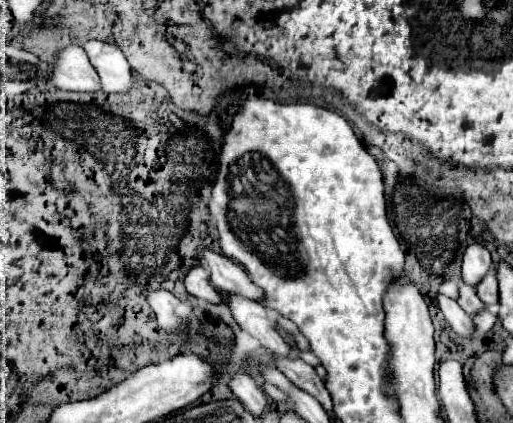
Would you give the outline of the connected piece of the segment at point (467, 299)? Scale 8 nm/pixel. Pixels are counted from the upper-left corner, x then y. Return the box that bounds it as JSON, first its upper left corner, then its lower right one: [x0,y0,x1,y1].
[457,276,485,316]

